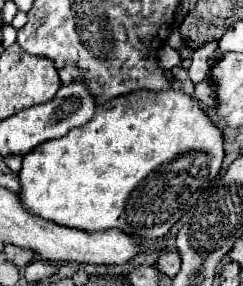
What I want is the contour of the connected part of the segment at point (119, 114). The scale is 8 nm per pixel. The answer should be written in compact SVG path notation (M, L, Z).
M134 91L100 105L84 127L32 149L18 175L22 183L20 199L28 211L66 227L84 231L116 227L132 237L160 239L192 209L200 193L218 175L224 159L222 141L220 127L184 91Z

